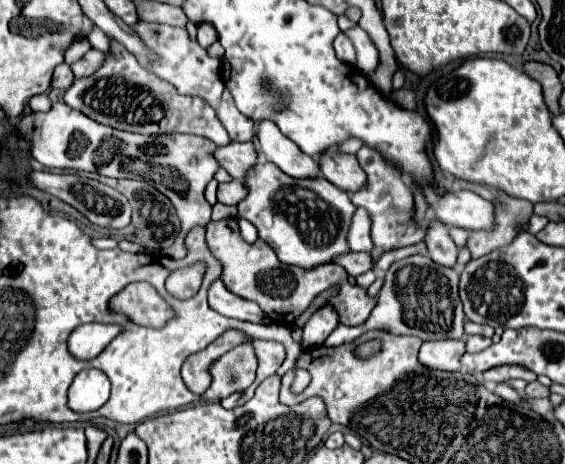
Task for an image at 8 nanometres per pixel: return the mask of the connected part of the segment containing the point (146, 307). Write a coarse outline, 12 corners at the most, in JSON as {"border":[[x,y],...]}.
{"border":[[131,283],[111,309],[135,323],[163,327],[175,311],[149,283]]}

